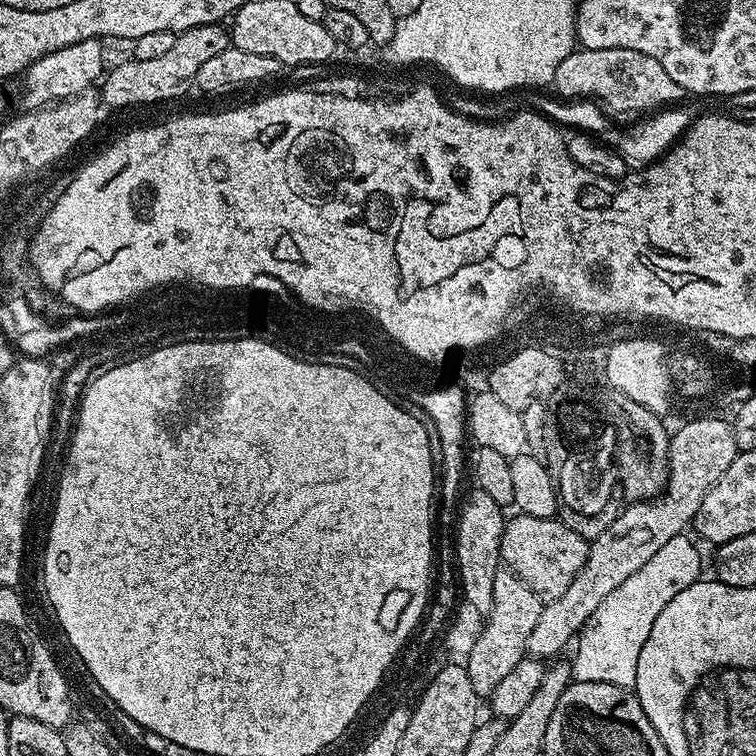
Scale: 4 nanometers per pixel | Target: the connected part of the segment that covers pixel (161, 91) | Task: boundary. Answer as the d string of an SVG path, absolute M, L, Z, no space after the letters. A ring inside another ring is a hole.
M223 23L194 26L190 30L177 35L174 46L161 54L159 58L138 60L128 58L125 64L109 71L103 77L104 92L102 100L112 108L132 108L135 104L160 104L163 100L172 100L184 92L184 83L195 81L198 70L214 54L222 54L222 50L230 47L230 32Z

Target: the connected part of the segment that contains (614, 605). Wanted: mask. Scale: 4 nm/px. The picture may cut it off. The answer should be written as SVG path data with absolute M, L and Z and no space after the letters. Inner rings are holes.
M681 534L671 538L666 546L659 547L648 562L631 574L626 582L622 582L602 599L575 641L576 657L571 657L570 660L573 681L606 682L619 688L635 689L638 654L642 654L642 646L646 646L646 638L650 638L654 618L658 618L658 614L666 610L670 598L682 594L686 586L701 579L697 541L689 536Z

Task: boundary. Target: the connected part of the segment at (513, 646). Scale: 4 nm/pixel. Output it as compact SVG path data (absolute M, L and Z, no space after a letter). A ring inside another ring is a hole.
M501 571L495 580L495 588L493 594L493 606L484 623L478 640L474 644L470 656L465 664L467 674L472 674L472 668L508 668L509 671L514 670L516 664L527 655L528 640L532 630L543 609L543 601L540 597L533 594L528 587L520 583L516 577L511 576L509 571Z

